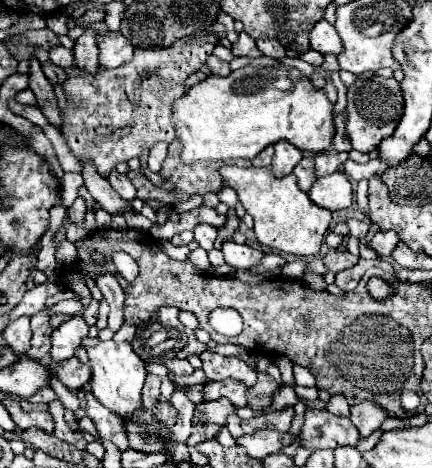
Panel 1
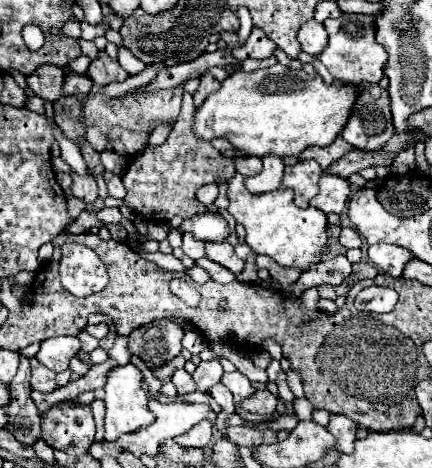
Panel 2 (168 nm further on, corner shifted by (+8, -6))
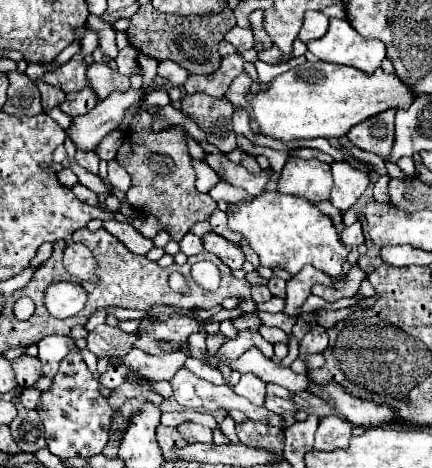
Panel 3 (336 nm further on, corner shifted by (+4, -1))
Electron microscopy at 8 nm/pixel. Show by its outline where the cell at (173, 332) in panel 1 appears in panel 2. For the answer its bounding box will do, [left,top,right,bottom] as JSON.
[128,319,182,369]

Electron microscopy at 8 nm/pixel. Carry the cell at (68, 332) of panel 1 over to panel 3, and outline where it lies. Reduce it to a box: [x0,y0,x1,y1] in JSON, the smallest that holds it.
[38,336,74,378]

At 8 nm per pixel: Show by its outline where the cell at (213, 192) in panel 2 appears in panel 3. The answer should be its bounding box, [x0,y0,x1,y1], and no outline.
[192,160,218,192]

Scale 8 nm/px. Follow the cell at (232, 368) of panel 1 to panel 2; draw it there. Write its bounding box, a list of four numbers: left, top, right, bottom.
[220,371,254,403]

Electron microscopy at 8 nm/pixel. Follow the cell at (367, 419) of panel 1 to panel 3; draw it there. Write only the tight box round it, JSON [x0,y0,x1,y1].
[314,416,352,452]

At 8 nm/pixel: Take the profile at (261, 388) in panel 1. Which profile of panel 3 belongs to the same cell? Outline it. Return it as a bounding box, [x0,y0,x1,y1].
[264,394,294,414]

